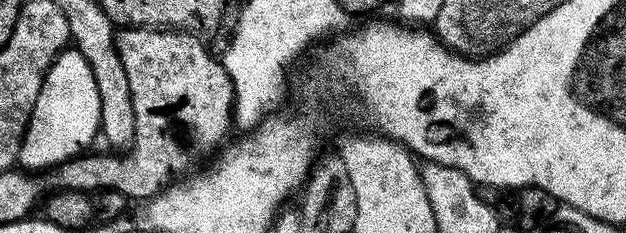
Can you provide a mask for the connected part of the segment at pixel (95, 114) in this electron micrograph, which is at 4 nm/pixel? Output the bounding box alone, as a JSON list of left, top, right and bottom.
[18,50,100,170]

